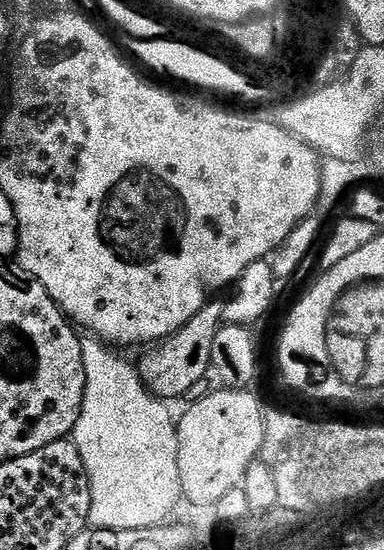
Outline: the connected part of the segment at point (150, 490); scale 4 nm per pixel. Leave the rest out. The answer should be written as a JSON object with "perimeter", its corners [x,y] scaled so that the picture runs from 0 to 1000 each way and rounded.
{"perimeter":[[[247,613],[221,615],[214,622],[214,664],[224,671],[224,715],[214,729],[214,751],[203,758],[198,776],[188,782],[182,793],[195,805],[203,824],[214,831],[214,838],[224,845],[224,860],[234,875],[234,940],[232,953],[242,960],[263,965],[315,965],[318,962],[380,962],[383,958],[411,958],[430,949],[427,944],[466,915],[474,915],[474,895],[469,889],[469,862],[464,860],[464,795],[458,780],[461,764],[448,762],[448,747],[430,727],[393,718],[385,705],[375,702],[375,695],[365,691],[365,676],[352,665],[344,667],[320,653],[320,644],[305,642],[299,636],[284,635],[273,625],[263,624]]]}

